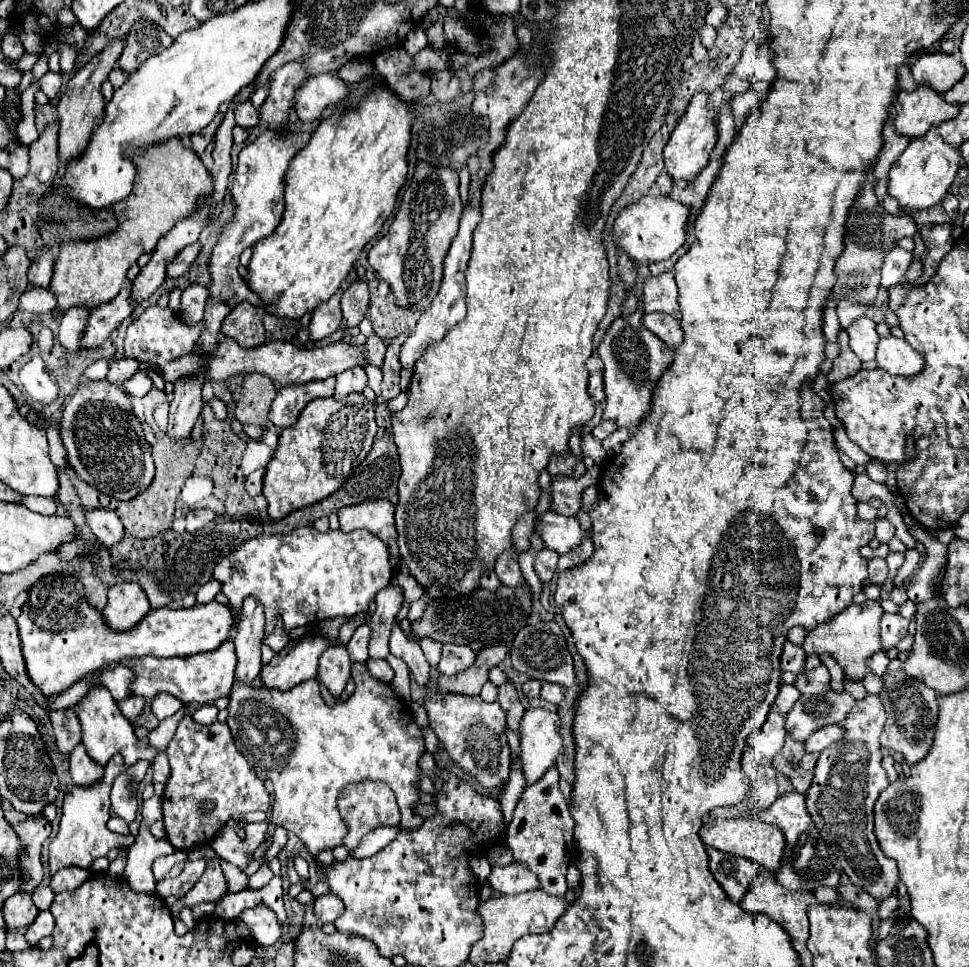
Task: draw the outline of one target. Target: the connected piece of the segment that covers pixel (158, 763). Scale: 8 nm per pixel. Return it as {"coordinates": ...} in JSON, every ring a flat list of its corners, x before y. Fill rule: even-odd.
{"coordinates":[[161,751,155,761,151,763,151,769,153,769,153,781,159,781,159,783,165,783,167,777,169,777,169,761,167,761,167,753]]}

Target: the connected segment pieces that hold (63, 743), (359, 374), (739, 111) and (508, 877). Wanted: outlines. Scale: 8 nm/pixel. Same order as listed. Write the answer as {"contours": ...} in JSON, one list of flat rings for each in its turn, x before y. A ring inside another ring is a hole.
{"contours":[[[61,709,61,711,51,711,49,719,53,723,57,749,69,755,81,743,81,725,77,715,71,709]],[[353,367,353,369,347,369,343,373,337,375,337,389,335,389,335,397,345,397,347,393,361,393,363,387,367,385,367,375,361,367]],[[747,89,745,93,733,97,733,115,735,115,735,119,737,121,739,119,745,119,753,109,759,107,759,103,761,103,759,101,759,95,753,89]],[[507,865,507,867,493,867,489,875,489,883,497,893,513,895,513,893,525,893,537,889,535,873,523,869,523,865]]]}

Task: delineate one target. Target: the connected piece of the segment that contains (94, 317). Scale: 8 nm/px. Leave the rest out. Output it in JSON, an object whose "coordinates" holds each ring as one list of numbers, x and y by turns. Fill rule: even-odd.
{"coordinates":[[127,281,127,285,121,289,121,293,115,299,91,311,83,337,83,351,101,345,109,337,109,333,119,327,123,319,133,315,133,311,135,311,135,301,131,299,131,281]]}

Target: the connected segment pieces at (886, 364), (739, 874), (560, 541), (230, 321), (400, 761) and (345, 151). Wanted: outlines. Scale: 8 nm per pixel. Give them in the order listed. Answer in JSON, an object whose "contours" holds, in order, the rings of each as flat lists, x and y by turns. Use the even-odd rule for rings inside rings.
{"contours":[[[883,337,877,347,877,363,883,371,891,375,901,375,901,377,911,377,923,371,925,359,919,357,911,345,907,345,905,339,897,337]],[[707,849,707,851,709,851,709,869,713,877,733,903,741,903,745,891,759,875,759,867,753,861,719,853,717,849]],[[547,511,537,519,537,535,543,545,559,555,575,549,583,539,583,529,575,517,563,517,555,511]],[[251,303,237,305,223,321,221,333,225,337,235,339,241,347,259,347,265,343,265,329,261,321,261,313]],[[354,663,351,677,355,682,355,693,343,703,337,701,333,707,325,705,319,683,315,679,303,681,289,691,279,689,265,689,253,687,241,681,235,681,235,687,229,695,229,717,227,725,235,739,237,749,251,761,253,769,259,773,261,779,271,779,275,785,275,803,271,805,271,821,275,825,283,825,287,831,295,833,303,839,309,853,317,855,321,849,333,849,343,843,347,835,347,827,343,825,339,811,337,811,337,797,343,785,355,781,383,781,387,783,395,797,401,811,401,829,415,829,421,825,421,817,413,815,411,807,419,803,419,757,425,753,425,743,421,729,415,725,413,715,409,713,407,705,399,701,387,683,375,681,367,673,366,664]],[[375,87,375,91,371,91,357,109,349,109,343,113,335,113,329,119,321,121,319,127,315,129,315,133,311,135,311,141,305,149,301,149,293,159,291,165,285,173,285,211,283,211,283,219,279,223,279,227,275,229,275,233,271,233,269,237,265,237,263,241,257,241,253,245,253,257,247,265,247,275,245,275,245,283,247,287,259,295,265,313,275,315,275,317,287,317,287,319,301,319,305,313,311,313,317,305,321,305,323,301,327,301,331,295,337,293,337,289,341,287,341,283,345,281,347,273,353,269,353,263,357,261,361,249,365,247,365,243,369,243,373,237,377,237,377,233,381,231,385,219,393,213,395,209,395,199,399,189,405,185,407,179,407,149,411,143,411,125,413,125,413,111,407,109,407,105,387,87]]]}

